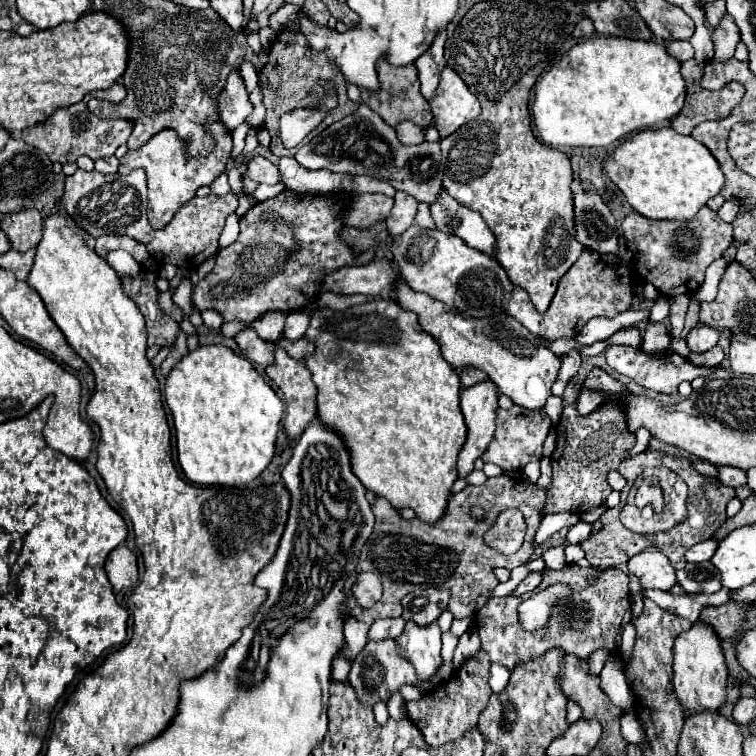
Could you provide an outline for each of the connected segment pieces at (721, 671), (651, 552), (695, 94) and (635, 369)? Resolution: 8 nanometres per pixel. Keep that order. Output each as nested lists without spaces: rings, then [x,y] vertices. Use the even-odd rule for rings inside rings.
[[[697,620],[689,630],[681,632],[673,646],[673,686],[685,708],[685,714],[701,710],[717,710],[725,702],[725,684],[727,684],[727,666],[721,650],[721,642],[713,626]]]
[[[649,546],[637,556],[633,556],[627,568],[629,568],[629,574],[635,574],[637,578],[641,578],[643,588],[669,590],[675,584],[675,568],[667,560],[667,556],[655,546]]]
[[[687,60],[681,64],[683,76],[689,80],[689,98],[685,100],[685,110],[681,110],[681,116],[677,116],[671,124],[681,134],[691,134],[693,128],[705,120],[725,118],[725,114],[739,106],[741,96],[745,94],[745,90],[737,82],[731,82],[717,92],[705,90],[701,86],[703,68],[705,64],[697,60]]]
[[[615,344],[607,348],[607,364],[611,368],[615,368],[617,372],[631,376],[637,384],[641,384],[647,390],[655,390],[655,392],[663,392],[663,394],[673,394],[677,392],[677,386],[683,380],[693,380],[697,376],[707,378],[709,374],[713,374],[717,368],[705,368],[705,366],[693,366],[691,362],[687,362],[685,358],[681,358],[679,354],[671,354],[671,352],[663,352],[663,358],[657,358],[659,354],[645,354],[643,350],[633,350],[627,344]],[[667,356],[667,358],[665,358]]]

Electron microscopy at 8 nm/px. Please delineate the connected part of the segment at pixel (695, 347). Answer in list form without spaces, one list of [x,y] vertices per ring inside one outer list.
[[[697,324],[689,330],[685,340],[691,352],[705,352],[705,350],[711,350],[719,342],[719,330],[707,324]]]

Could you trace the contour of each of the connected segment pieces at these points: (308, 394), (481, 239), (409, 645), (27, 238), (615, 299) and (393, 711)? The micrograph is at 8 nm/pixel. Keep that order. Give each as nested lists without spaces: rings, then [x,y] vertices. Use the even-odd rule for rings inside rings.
[[[281,346],[273,348],[273,356],[275,356],[275,362],[267,366],[265,372],[283,390],[283,396],[285,396],[285,404],[287,404],[285,422],[283,422],[285,432],[289,434],[289,438],[299,438],[307,428],[307,424],[317,416],[317,386],[313,384],[311,372],[305,366],[305,362],[293,360]]]
[[[441,192],[441,198],[437,204],[433,204],[431,214],[439,230],[445,230],[447,234],[457,234],[467,246],[473,246],[475,250],[481,250],[483,254],[495,258],[495,236],[475,210],[461,206],[449,194]]]
[[[407,622],[403,634],[397,638],[397,644],[405,658],[415,666],[421,680],[427,680],[437,666],[441,666],[441,632],[437,622],[433,622],[433,626],[417,626],[415,622]]]
[[[21,210],[13,214],[1,216],[1,230],[9,236],[11,246],[19,252],[35,248],[41,242],[43,234],[43,218],[33,210]]]
[[[621,236],[621,250],[617,256],[585,250],[581,254],[581,258],[571,266],[571,270],[565,276],[561,276],[557,294],[553,296],[553,300],[545,312],[537,312],[535,304],[529,298],[529,292],[525,292],[525,288],[521,288],[521,286],[515,286],[511,302],[509,302],[509,316],[519,320],[531,334],[535,334],[535,336],[541,334],[547,340],[575,338],[579,334],[579,330],[585,326],[585,322],[591,320],[593,316],[615,318],[617,314],[629,310],[631,298],[633,298],[631,262],[633,262],[633,254],[627,248],[623,236]]]
[[[393,692],[391,700],[387,702],[389,706],[389,714],[393,720],[409,720],[409,712],[407,712],[407,702],[403,700],[403,696],[399,692]]]

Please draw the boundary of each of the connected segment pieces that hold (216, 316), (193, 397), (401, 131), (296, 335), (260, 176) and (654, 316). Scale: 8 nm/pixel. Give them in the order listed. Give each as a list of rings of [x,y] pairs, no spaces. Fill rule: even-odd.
[[[203,310],[199,314],[201,314],[201,318],[203,318],[203,322],[205,322],[207,328],[211,328],[211,330],[219,330],[221,328],[223,318],[221,318],[219,312],[215,312],[215,310]]]
[[[199,346],[197,350],[189,352],[167,376],[165,402],[175,420],[179,464],[193,484],[245,486],[259,478],[261,472],[271,464],[285,406],[275,390],[253,368],[253,364],[227,346]]]
[[[401,122],[401,126],[397,128],[397,136],[399,136],[399,140],[403,140],[405,146],[425,142],[425,132],[419,126],[415,126],[413,122]]]
[[[301,312],[301,314],[289,314],[287,320],[285,320],[285,338],[289,340],[299,340],[305,336],[307,328],[311,324],[311,316]]]
[[[255,156],[253,160],[247,162],[247,176],[259,184],[279,184],[281,174],[275,164],[271,164],[263,156]]]
[[[663,298],[657,299],[655,301],[654,306],[651,309],[650,319],[653,322],[661,322],[663,321],[668,315],[670,310],[669,301]]]

